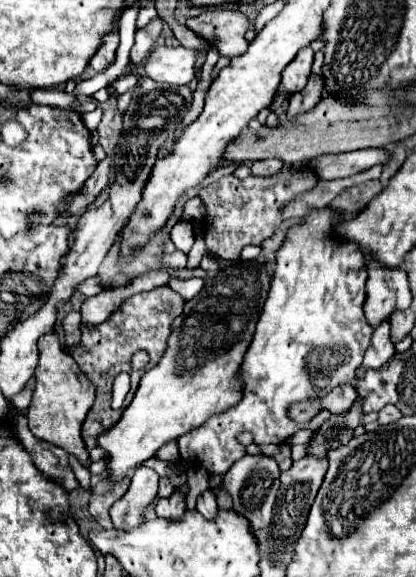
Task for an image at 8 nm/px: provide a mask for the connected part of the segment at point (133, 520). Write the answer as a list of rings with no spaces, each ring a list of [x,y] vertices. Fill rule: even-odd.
[[[137,467],[127,493],[111,507],[111,521],[115,529],[129,531],[143,523],[143,511],[157,497],[157,483],[157,471],[149,467]]]

